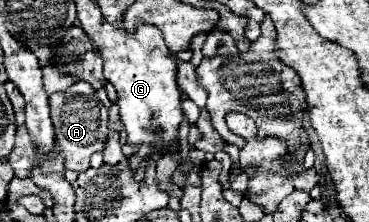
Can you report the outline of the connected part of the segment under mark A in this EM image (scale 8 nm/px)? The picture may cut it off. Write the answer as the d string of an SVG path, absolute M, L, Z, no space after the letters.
M78 81L66 91L50 95L50 115L54 123L56 147L54 153L64 157L64 167L72 171L86 171L94 151L104 151L108 137L108 109L100 103L94 87L86 81Z

